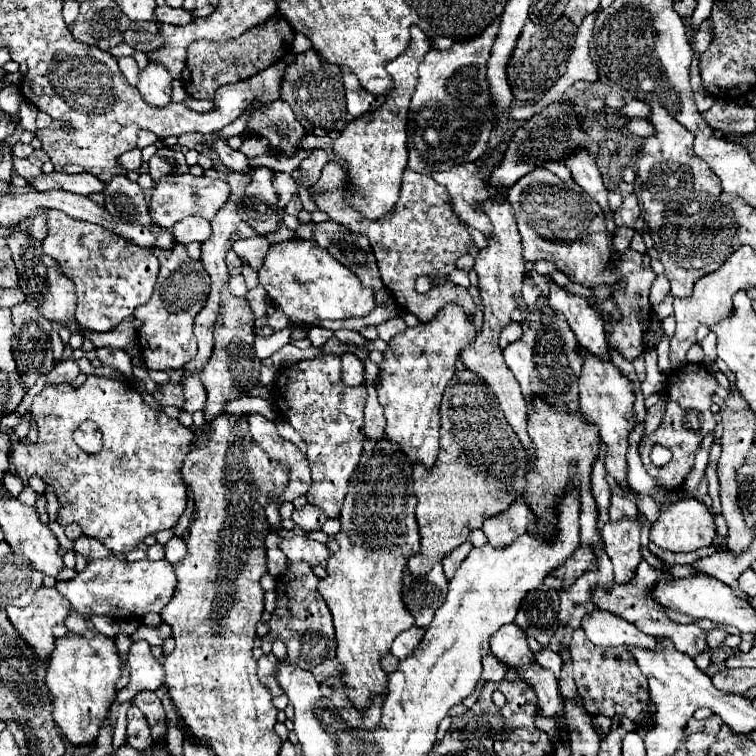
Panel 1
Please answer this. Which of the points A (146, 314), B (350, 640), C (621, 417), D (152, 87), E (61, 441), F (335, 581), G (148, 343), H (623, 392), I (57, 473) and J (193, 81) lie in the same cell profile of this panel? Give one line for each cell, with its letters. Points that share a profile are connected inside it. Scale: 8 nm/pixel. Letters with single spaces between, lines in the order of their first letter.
A G
B F
C H
D
E I
J

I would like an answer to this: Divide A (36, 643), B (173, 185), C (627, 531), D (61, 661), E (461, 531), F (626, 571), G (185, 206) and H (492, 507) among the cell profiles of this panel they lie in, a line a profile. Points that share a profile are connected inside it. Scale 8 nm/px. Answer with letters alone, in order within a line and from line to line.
A
B G
C F
D
E H

